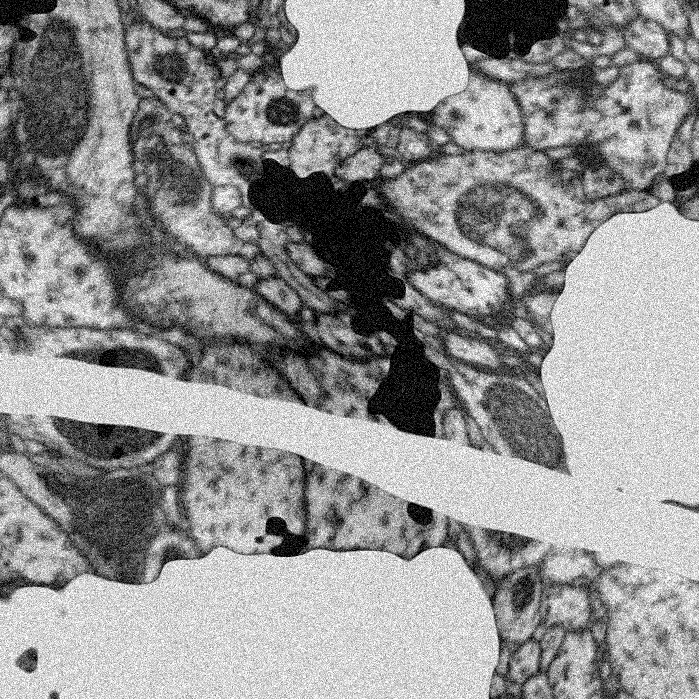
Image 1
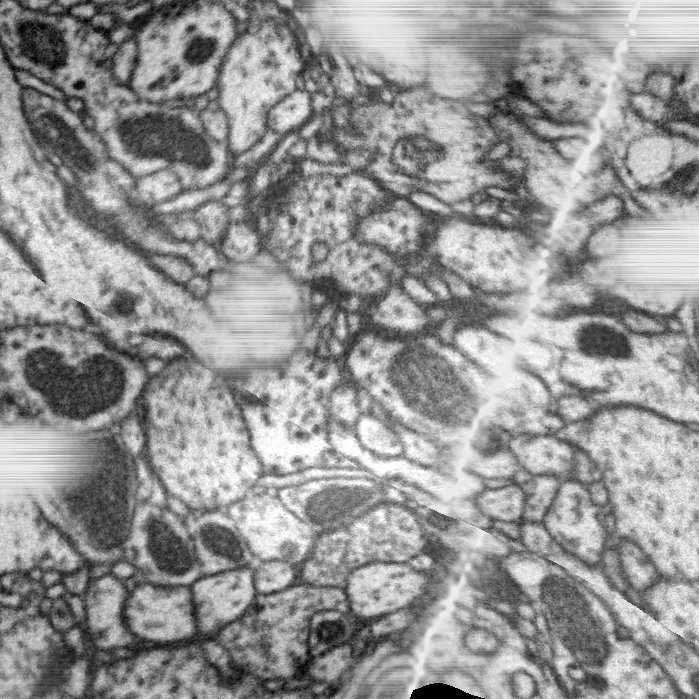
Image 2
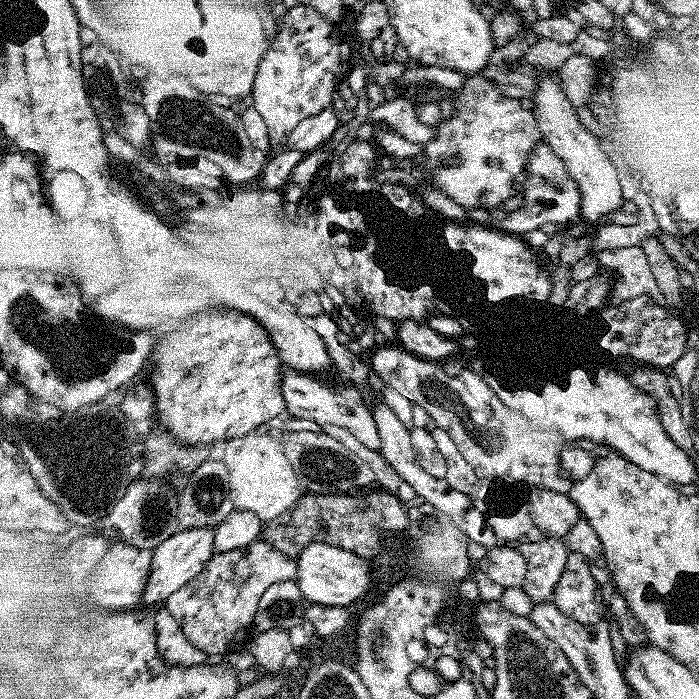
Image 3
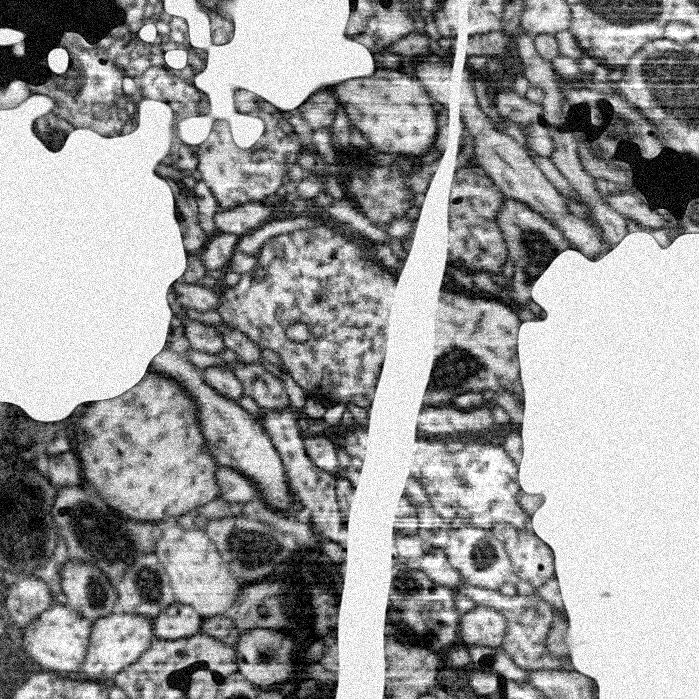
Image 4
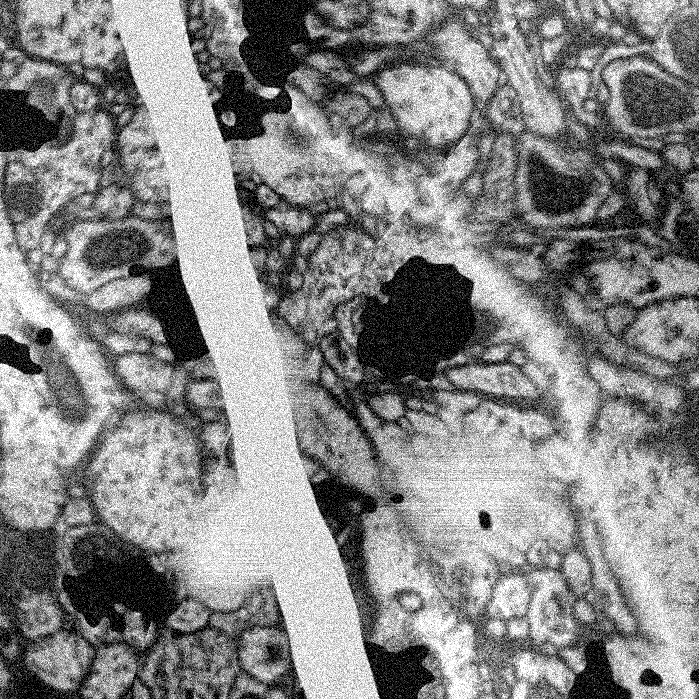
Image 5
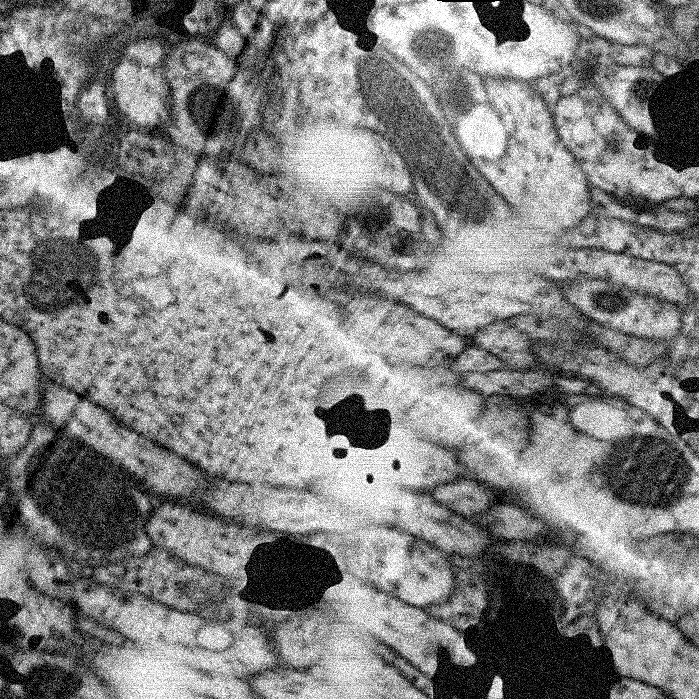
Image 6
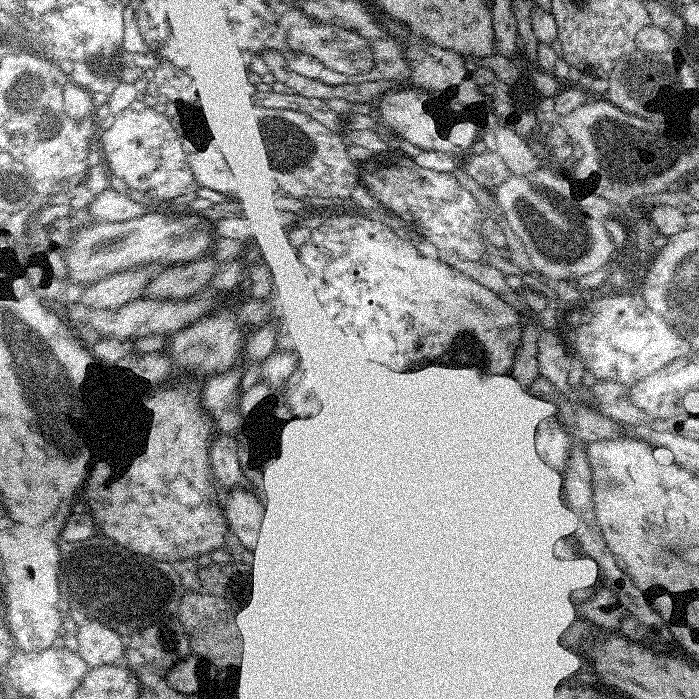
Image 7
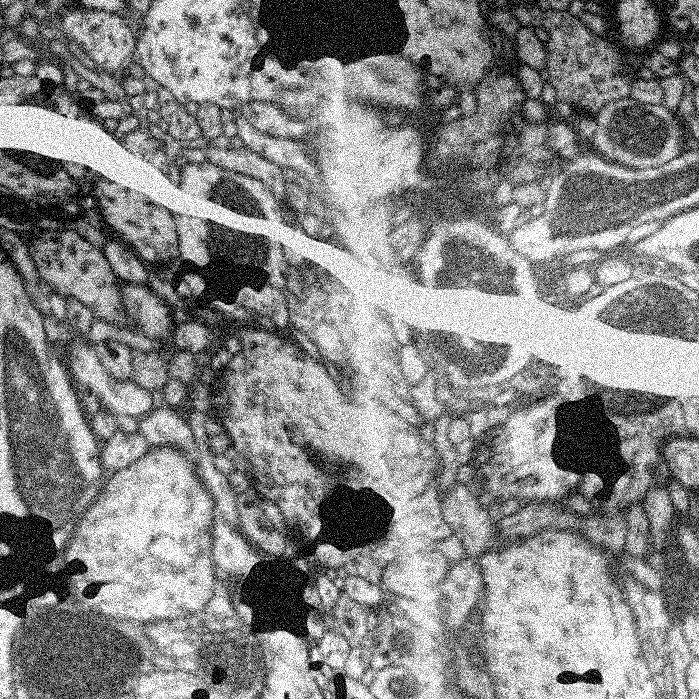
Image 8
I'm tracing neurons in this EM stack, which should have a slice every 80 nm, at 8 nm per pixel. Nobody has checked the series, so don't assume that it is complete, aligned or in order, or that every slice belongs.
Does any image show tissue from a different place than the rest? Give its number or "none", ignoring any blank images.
6

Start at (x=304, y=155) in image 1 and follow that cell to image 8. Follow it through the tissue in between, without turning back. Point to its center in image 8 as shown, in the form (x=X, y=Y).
(x=233, y=239)

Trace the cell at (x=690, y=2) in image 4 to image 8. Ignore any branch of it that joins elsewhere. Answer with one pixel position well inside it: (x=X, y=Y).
(x=583, y=68)

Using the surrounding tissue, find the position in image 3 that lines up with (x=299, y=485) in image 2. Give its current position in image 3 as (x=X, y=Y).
(x=311, y=437)

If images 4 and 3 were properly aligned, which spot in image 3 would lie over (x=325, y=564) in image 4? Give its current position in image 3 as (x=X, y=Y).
(x=392, y=500)

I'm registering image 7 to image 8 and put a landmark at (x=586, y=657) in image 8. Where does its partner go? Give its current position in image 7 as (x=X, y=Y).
(x=680, y=520)

